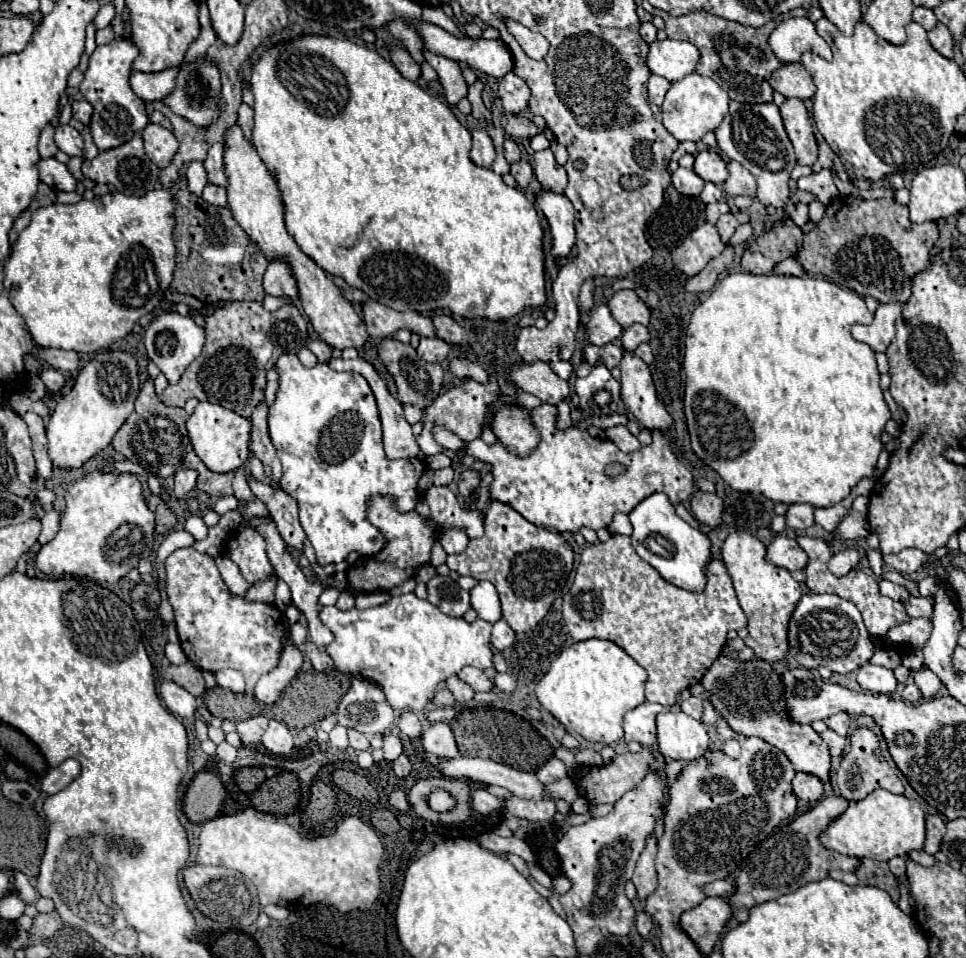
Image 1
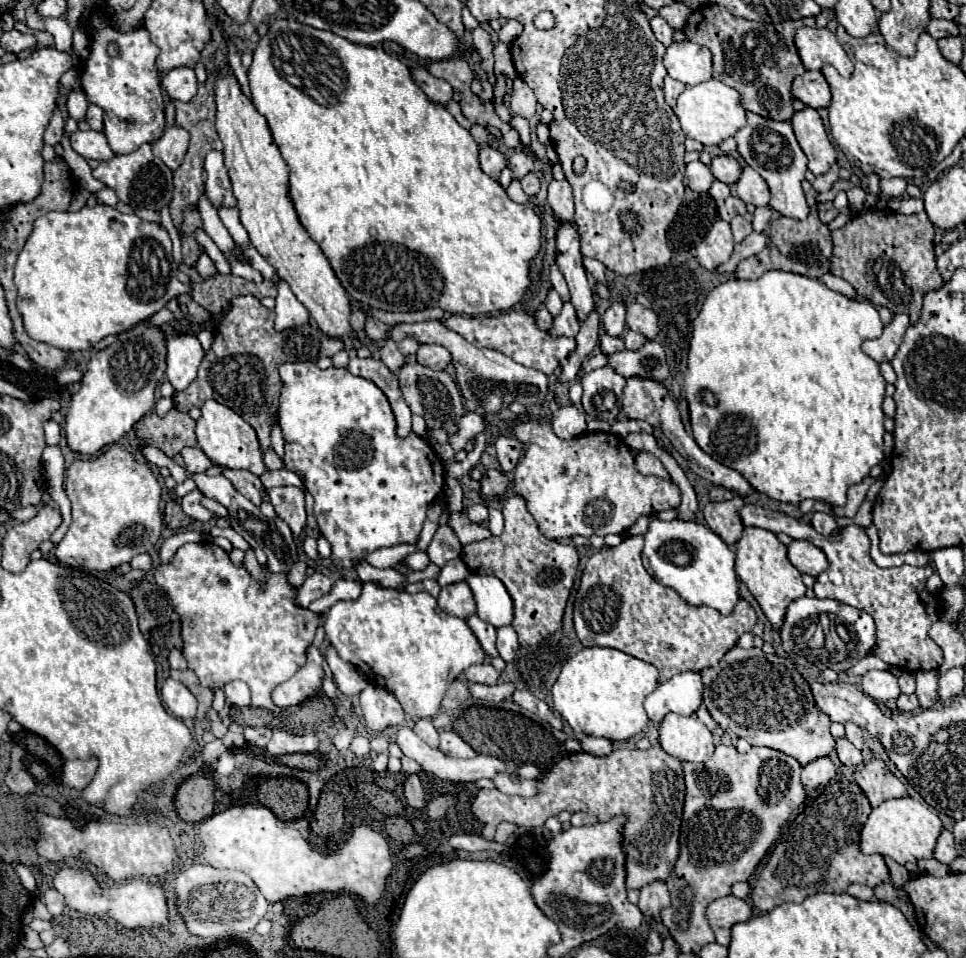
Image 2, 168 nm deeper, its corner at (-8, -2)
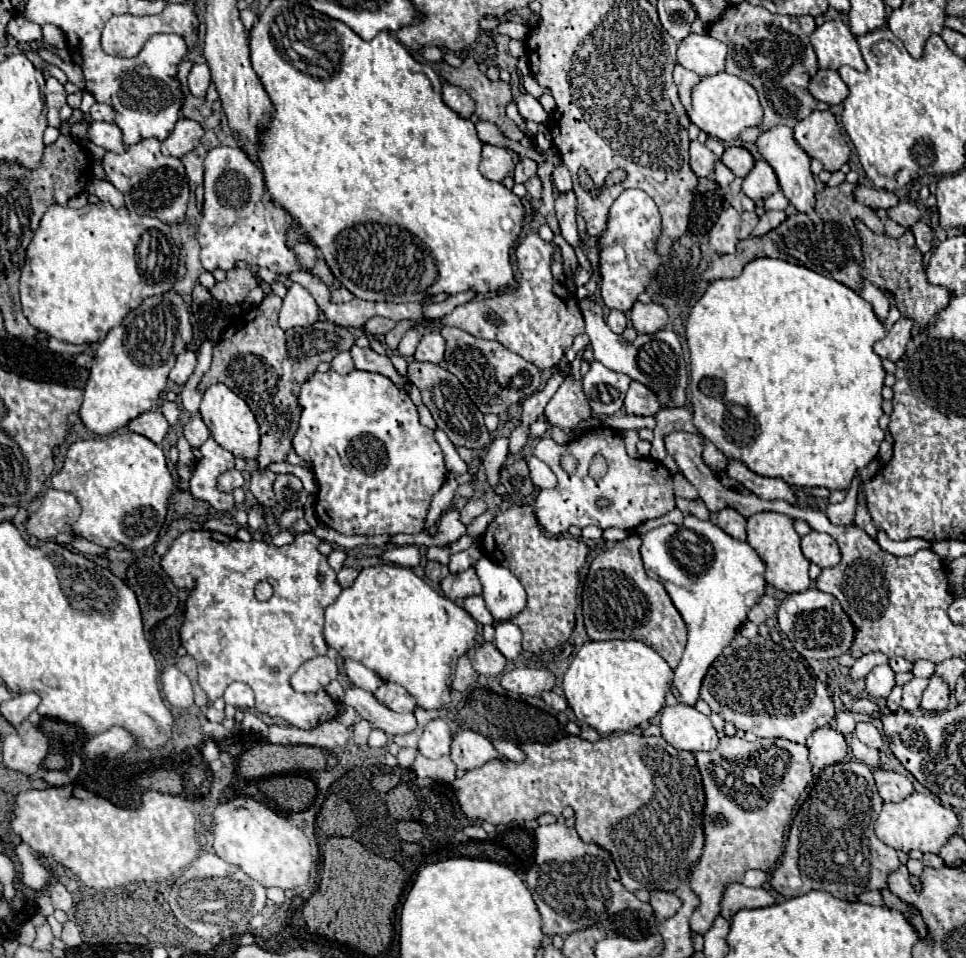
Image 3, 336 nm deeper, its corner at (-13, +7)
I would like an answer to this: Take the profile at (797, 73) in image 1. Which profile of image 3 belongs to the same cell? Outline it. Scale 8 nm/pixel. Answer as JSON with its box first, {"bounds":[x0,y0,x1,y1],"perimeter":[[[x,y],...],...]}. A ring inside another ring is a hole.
{"bounds":[810,70,848,106],"perimeter":[[[818,70],[810,80],[810,94],[816,100],[834,106],[846,100],[848,90],[836,70]]]}

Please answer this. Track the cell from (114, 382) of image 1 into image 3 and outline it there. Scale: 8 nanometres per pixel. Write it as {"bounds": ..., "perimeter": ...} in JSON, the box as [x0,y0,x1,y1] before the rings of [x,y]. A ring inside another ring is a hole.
{"bounds":[80,290,190,436],"perimeter":[[[174,290],[150,296],[128,312],[122,324],[112,328],[96,348],[80,408],[84,426],[94,434],[104,436],[126,428],[130,420],[156,408],[158,398],[166,388],[168,372],[190,342],[190,304]]]}

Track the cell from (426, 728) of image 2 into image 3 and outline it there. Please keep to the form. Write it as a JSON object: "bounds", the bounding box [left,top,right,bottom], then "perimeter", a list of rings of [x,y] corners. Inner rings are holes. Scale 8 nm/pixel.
{"bounds":[418,718,452,758],"perimeter":[[[436,718],[430,720],[428,726],[424,728],[424,734],[418,742],[418,752],[426,758],[440,758],[450,752],[450,744],[452,744],[452,734],[448,724]]]}

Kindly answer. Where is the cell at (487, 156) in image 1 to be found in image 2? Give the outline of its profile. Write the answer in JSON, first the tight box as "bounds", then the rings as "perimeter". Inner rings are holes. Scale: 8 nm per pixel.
{"bounds":[479,147,507,179],"perimeter":[[[481,147],[479,149],[479,163],[481,163],[481,169],[489,177],[497,179],[501,169],[507,165],[507,159],[505,159],[505,155],[497,147]]]}

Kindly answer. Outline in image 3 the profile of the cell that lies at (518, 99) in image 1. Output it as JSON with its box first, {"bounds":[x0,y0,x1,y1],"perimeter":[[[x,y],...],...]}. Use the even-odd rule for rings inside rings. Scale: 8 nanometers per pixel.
{"bounds":[516,94,548,124],"perimeter":[[[522,94],[518,100],[516,100],[516,106],[518,106],[518,112],[524,120],[532,120],[532,122],[542,122],[546,124],[548,122],[548,114],[544,112],[544,108],[540,106],[540,102],[530,96],[530,94]]]}

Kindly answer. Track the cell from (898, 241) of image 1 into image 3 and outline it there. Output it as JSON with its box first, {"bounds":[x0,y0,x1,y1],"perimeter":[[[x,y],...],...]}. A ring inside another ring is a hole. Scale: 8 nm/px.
{"bounds":[858,222,950,328],"perimeter":[[[858,222],[860,238],[862,238],[862,254],[864,254],[864,278],[876,284],[880,290],[886,290],[894,294],[898,310],[902,312],[904,318],[914,320],[920,328],[926,328],[928,322],[948,306],[950,302],[950,292],[942,286],[932,286],[926,280],[926,272],[922,266],[922,254],[914,244],[912,232],[904,232],[900,238],[890,238],[890,236],[878,236],[870,232],[862,222]]]}

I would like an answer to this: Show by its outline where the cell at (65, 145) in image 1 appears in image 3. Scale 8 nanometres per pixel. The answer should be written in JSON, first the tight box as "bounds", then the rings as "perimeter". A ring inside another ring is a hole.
{"bounds":[88,122,124,154],"perimeter":[[[92,122],[92,126],[88,128],[88,138],[96,144],[102,146],[108,152],[114,154],[122,154],[124,142],[122,142],[122,130],[116,124],[108,124],[108,122]]]}

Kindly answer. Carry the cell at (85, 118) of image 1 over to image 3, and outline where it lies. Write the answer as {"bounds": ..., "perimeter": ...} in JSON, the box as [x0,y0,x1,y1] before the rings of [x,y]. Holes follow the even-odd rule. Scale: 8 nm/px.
{"bounds":[90,102,116,122],"perimeter":[[[96,102],[96,104],[90,108],[90,116],[92,116],[92,120],[98,120],[98,122],[114,122],[116,112],[114,112],[112,106],[108,106],[108,104],[98,104],[98,102]]]}

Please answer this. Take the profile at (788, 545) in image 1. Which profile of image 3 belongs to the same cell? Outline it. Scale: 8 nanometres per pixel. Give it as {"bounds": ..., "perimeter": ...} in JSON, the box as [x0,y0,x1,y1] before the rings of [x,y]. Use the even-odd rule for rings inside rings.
{"bounds":[802,530,840,568],"perimeter":[[[812,530],[808,536],[802,538],[802,552],[810,562],[818,564],[820,568],[836,566],[840,562],[838,544],[830,534]]]}

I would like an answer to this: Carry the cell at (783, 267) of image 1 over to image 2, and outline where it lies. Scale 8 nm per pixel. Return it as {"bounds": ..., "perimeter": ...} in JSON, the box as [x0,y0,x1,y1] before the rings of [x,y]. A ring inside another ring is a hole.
{"bounds":[819,273,857,297],"perimeter":[[[825,273],[819,281],[825,283],[829,289],[833,289],[833,291],[837,291],[837,293],[845,293],[845,297],[857,297],[855,289],[853,289],[845,279],[841,279],[841,277],[835,277],[835,275],[831,275],[831,273]]]}

